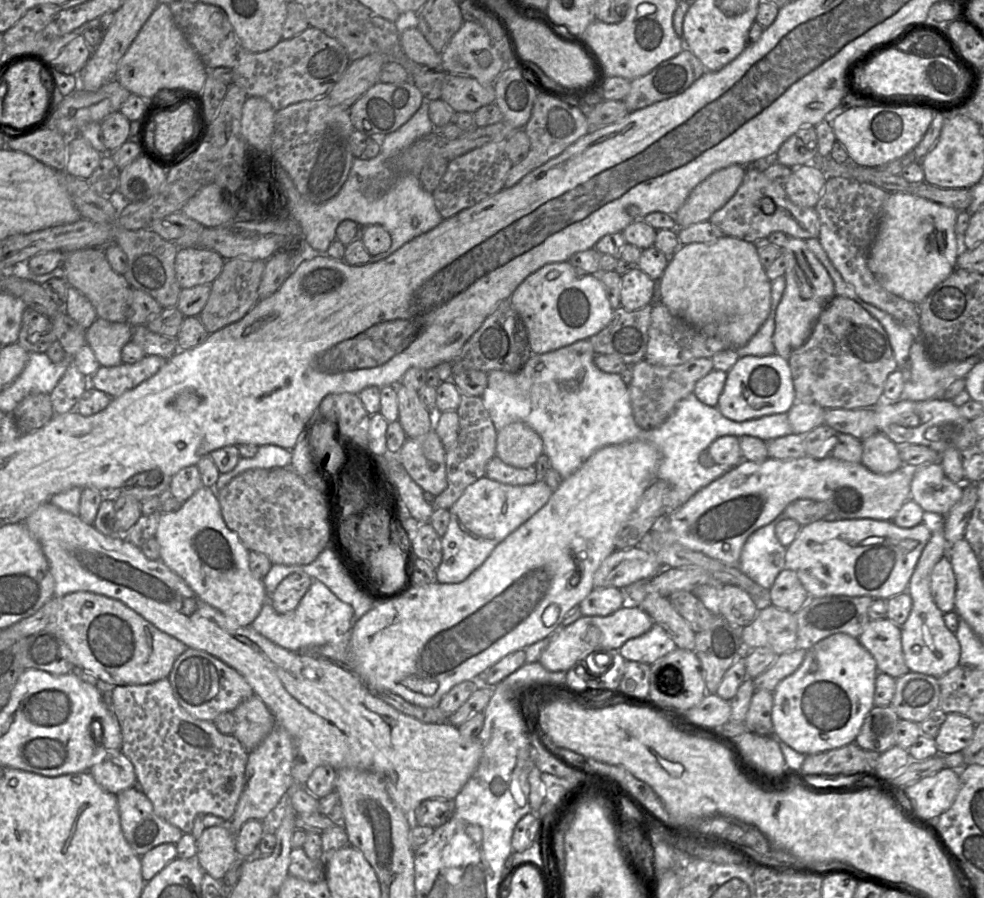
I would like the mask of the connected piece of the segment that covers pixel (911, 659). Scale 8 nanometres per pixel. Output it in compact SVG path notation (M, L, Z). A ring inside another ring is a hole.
M944 518L932 519L931 537L922 551L906 592L912 598L912 609L901 625L902 650L905 664L911 672L940 678L959 664L961 647L955 633L944 623L944 613L937 607L930 589L930 578L934 566L947 555L944 536Z

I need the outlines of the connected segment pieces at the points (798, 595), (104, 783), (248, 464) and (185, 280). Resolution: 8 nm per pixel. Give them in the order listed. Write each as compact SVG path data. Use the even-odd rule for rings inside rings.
M783 569L768 590L768 599L775 607L795 614L809 600L810 595L802 585L797 574Z
M107 749L106 757L88 772L103 789L115 795L137 786L134 765L121 750Z
M266 444L260 446L255 456L251 458L240 457L235 468L227 473L220 473L213 487L215 491L222 489L233 478L250 469L289 468L292 461L292 452L278 445Z
M179 248L175 259L175 273L181 289L212 284L220 275L225 261L219 253L210 249Z

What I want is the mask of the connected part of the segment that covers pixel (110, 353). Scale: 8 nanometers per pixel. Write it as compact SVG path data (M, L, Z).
M96 318L86 329L86 341L100 366L113 367L122 363L121 352L132 339L132 326L126 322L111 322Z

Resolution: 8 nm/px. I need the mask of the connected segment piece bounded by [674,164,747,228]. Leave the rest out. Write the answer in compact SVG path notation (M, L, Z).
M733 164L712 173L699 183L674 214L677 228L709 220L736 193L746 169L745 166Z

